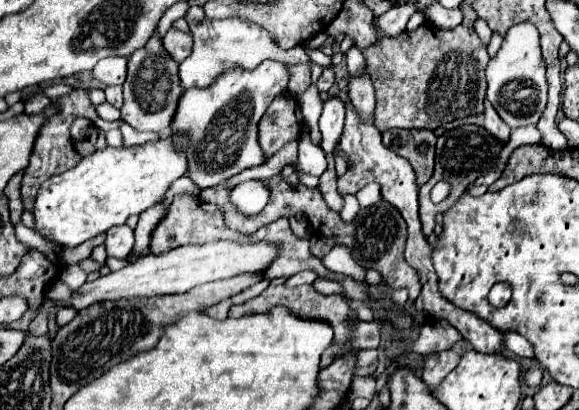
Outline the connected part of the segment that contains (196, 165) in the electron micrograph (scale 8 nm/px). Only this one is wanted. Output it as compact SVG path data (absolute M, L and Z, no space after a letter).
M263 61L261 65L257 65L255 69L247 71L247 69L227 69L225 73L221 73L221 79L213 81L213 85L205 87L205 89L187 89L181 95L177 113L175 113L175 121L173 121L173 129L187 129L187 133L191 135L189 141L189 177L201 187L217 187L219 183L227 181L229 177L241 173L247 167L257 167L261 165L263 153L261 147L257 145L257 123L261 119L261 115L265 113L265 109L269 107L269 103L279 95L287 91L287 83L289 83L289 65L281 63L281 61Z

